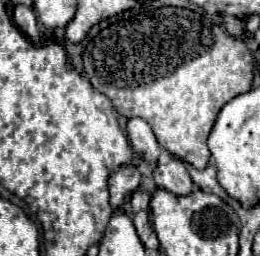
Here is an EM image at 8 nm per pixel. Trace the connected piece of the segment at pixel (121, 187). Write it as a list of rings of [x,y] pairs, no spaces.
[[[123,165],[119,167],[111,177],[109,177],[109,191],[111,191],[111,205],[119,207],[123,199],[133,193],[139,185],[139,173],[133,165]]]

